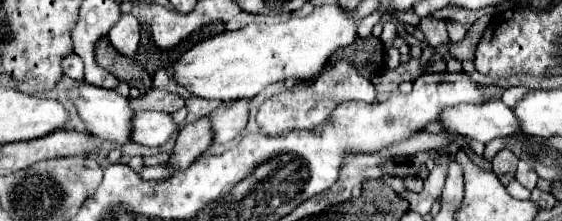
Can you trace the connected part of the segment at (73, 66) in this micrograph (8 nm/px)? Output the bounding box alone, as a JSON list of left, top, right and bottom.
[63,55,85,79]

